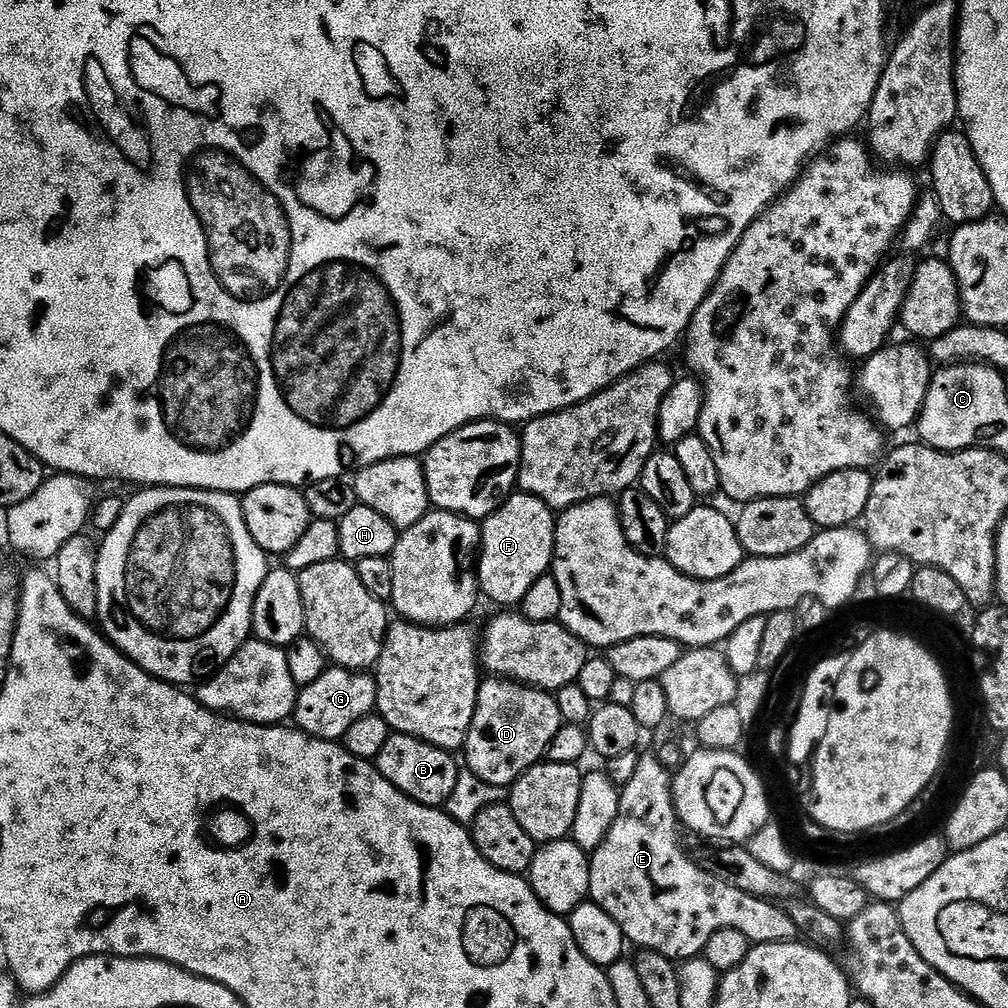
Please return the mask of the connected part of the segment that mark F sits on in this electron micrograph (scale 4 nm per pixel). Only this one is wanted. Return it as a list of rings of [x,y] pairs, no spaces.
[[[523,490],[513,491],[504,503],[499,504],[492,513],[484,517],[480,530],[478,549],[478,588],[500,606],[516,606],[526,598],[526,590],[538,582],[538,578],[549,575],[554,554],[556,537],[556,516],[548,509],[549,501]]]

